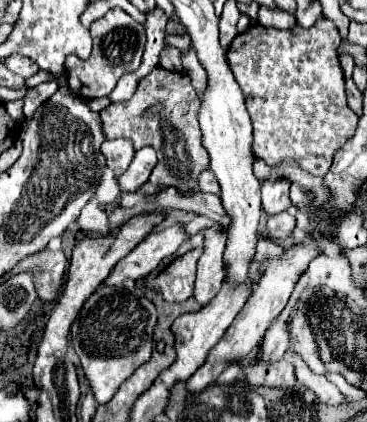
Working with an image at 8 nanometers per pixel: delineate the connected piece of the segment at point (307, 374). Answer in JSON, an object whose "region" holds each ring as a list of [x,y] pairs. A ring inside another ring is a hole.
{"region":[[[291,353],[291,357],[293,357],[293,367],[295,367],[297,381],[303,383],[305,387],[309,387],[321,402],[326,404],[344,402],[344,396],[337,391],[337,387],[328,381],[326,377],[317,375],[311,369],[307,369],[305,361],[301,357],[297,357],[295,353]]]}

